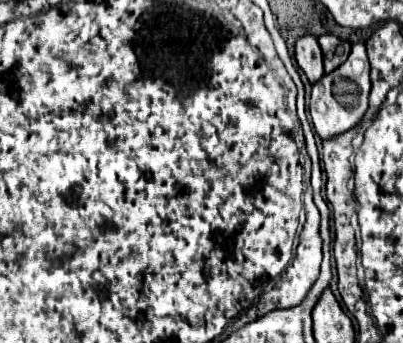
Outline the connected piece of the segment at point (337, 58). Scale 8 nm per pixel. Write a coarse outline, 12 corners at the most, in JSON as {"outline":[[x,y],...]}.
{"outline":[[320,35],[326,73],[334,71],[350,53],[350,43]]}

